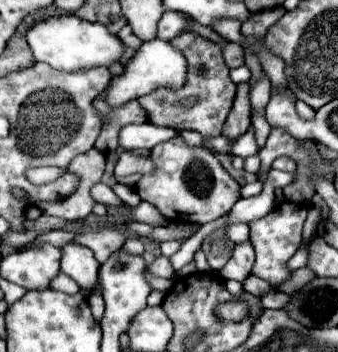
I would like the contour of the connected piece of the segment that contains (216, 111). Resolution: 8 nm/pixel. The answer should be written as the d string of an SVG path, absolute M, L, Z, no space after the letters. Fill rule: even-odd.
M198 33L180 35L172 43L186 55L190 63L186 87L182 87L182 91L154 91L146 97L140 97L138 103L146 111L148 121L154 125L170 127L174 131L184 131L184 129L198 131L206 139L218 137L222 133L222 125L230 113L230 107L236 95L236 85L230 79L230 69L222 59L222 47L210 39L200 37ZM186 97L198 97L198 103L194 107L180 107L178 101Z

